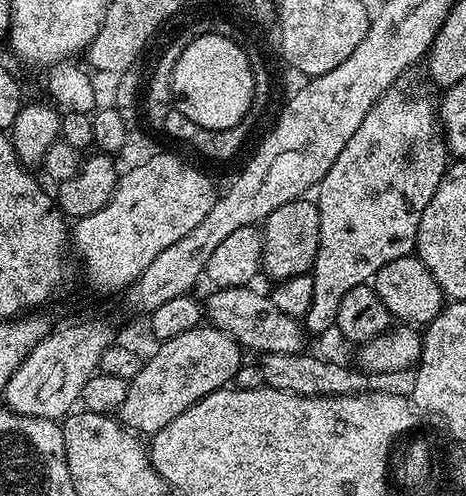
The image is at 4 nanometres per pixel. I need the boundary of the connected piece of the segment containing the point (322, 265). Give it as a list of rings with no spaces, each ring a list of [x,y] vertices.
[[[393,86],[380,96],[354,132],[354,137],[331,164],[328,173],[320,179],[320,241],[310,273],[314,278],[314,300],[302,318],[305,333],[326,331],[330,328],[330,318],[334,318],[338,314],[338,306],[342,306],[342,298],[346,298],[354,286],[368,284],[376,272],[386,266],[386,262],[394,262],[394,258],[411,256],[416,252],[422,210],[426,210],[447,173],[450,153],[443,142],[435,101],[400,87]]]

